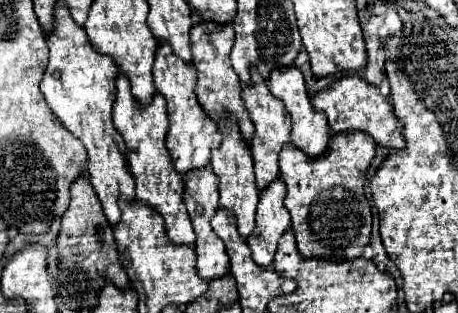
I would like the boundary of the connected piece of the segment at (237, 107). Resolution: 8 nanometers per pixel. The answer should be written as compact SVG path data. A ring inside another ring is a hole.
M202 21L192 27L190 31L190 43L192 43L192 63L198 71L198 83L196 83L196 97L202 107L202 111L216 123L222 119L224 113L230 113L236 117L242 139L250 143L254 139L254 125L248 117L248 111L242 103L242 85L236 75L236 71L230 65L230 49L234 45L234 27L232 25L218 25L210 21Z

